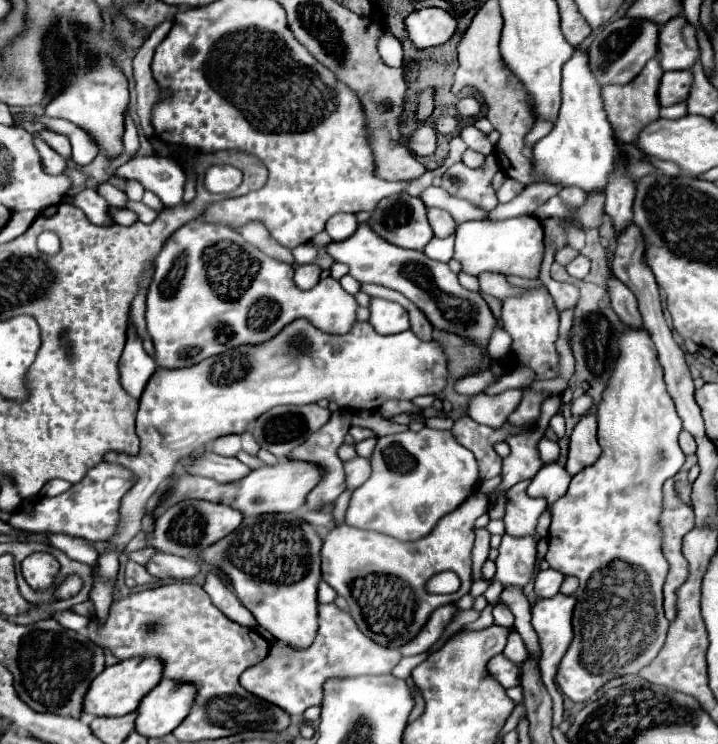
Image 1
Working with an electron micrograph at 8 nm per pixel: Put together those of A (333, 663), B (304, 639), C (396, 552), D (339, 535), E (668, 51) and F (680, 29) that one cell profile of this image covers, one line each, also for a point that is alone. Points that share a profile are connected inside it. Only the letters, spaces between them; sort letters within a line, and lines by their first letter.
A
B
C D
E F

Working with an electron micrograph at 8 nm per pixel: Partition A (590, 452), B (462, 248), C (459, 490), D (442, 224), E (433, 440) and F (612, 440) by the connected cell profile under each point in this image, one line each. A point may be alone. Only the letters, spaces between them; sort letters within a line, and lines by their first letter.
A
B
C E
D
F

